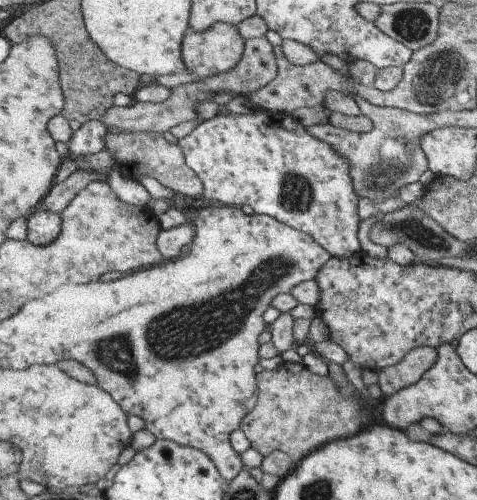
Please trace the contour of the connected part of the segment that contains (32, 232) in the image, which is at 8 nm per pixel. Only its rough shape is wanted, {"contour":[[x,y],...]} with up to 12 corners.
{"contour":[[44,206],[29,220],[29,238],[46,248],[56,242],[62,218]]}

